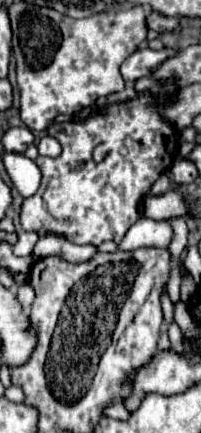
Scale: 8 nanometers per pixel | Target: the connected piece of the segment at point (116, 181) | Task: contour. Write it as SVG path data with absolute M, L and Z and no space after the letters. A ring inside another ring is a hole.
M151 91L137 93L135 99L113 103L103 109L97 109L89 117L81 121L69 121L69 123L53 123L47 133L55 139L59 139L63 151L57 159L51 157L39 157L35 163L39 165L43 179L39 191L23 201L21 207L21 226L23 231L37 231L43 233L55 233L67 237L71 243L77 245L99 245L103 241L115 241L119 243L127 229L139 219L141 201L145 195L151 193L151 185L163 171L169 169L173 163L175 153L179 151L179 135L173 125L169 125L161 113L161 107L171 101L171 95L157 97ZM99 143L107 143L109 153L101 163L93 161L93 149ZM83 161L85 167L81 171L75 171L75 165Z

